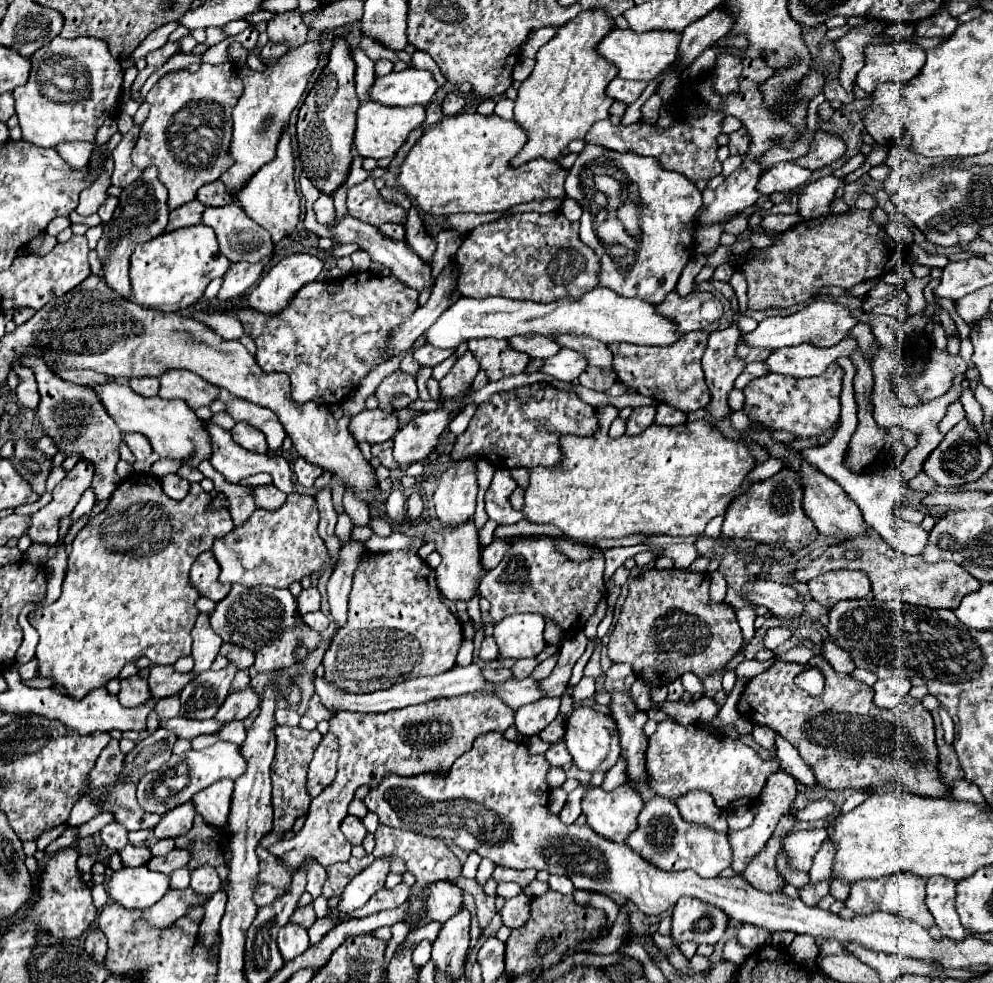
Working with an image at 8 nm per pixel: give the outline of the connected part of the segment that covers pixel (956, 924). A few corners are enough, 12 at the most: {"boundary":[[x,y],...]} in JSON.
{"boundary":[[926,880],[926,906],[950,940],[966,930],[954,906],[956,882]]}

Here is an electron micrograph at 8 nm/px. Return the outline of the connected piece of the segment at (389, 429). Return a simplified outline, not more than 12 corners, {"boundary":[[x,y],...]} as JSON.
{"boundary":[[362,410],[350,420],[358,442],[386,442],[400,428],[396,412]]}

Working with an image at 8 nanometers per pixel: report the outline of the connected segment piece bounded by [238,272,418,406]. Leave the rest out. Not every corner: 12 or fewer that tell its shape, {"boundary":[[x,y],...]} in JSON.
{"boundary":[[394,276],[310,282],[276,316],[242,308],[294,402],[334,406],[418,308]]}

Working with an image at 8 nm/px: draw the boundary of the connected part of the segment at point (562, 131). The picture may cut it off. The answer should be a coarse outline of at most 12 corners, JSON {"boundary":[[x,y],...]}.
{"boundary":[[586,10],[538,50],[514,102],[528,142],[512,166],[558,160],[610,116],[618,76]]}

